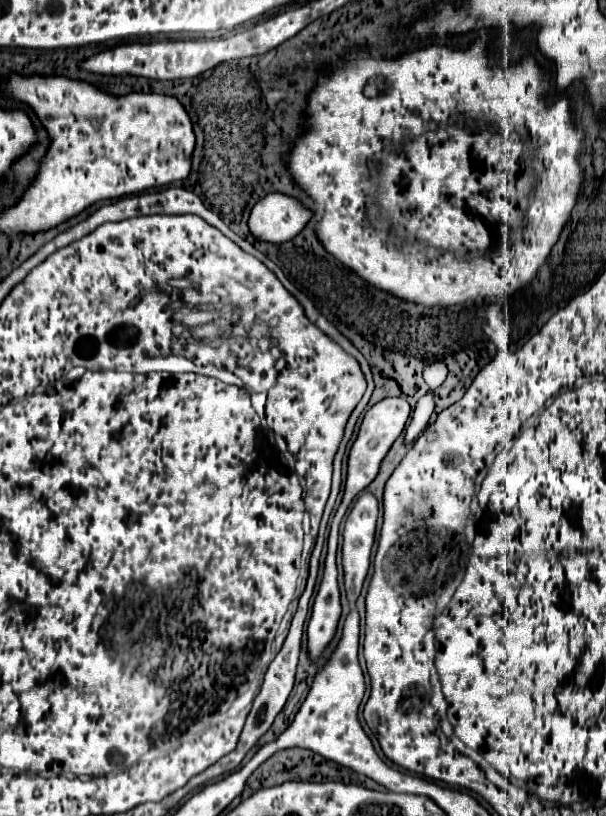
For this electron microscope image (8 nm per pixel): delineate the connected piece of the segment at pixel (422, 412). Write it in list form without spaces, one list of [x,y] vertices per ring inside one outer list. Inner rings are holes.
[[[430,392],[430,394],[426,394],[424,398],[418,400],[416,410],[414,410],[414,416],[412,416],[412,420],[410,420],[408,428],[406,428],[406,436],[404,436],[404,442],[406,442],[406,444],[414,442],[414,440],[420,436],[420,432],[428,426],[428,418],[430,418],[430,414],[432,414],[432,410],[434,410],[434,400],[432,400],[432,398],[434,398],[434,396],[432,396],[432,392]]]

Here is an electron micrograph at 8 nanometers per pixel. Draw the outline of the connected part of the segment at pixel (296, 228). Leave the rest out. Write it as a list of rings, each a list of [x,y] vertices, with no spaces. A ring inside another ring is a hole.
[[[272,192],[256,202],[248,226],[256,238],[266,242],[286,242],[300,234],[314,212],[298,198]]]

